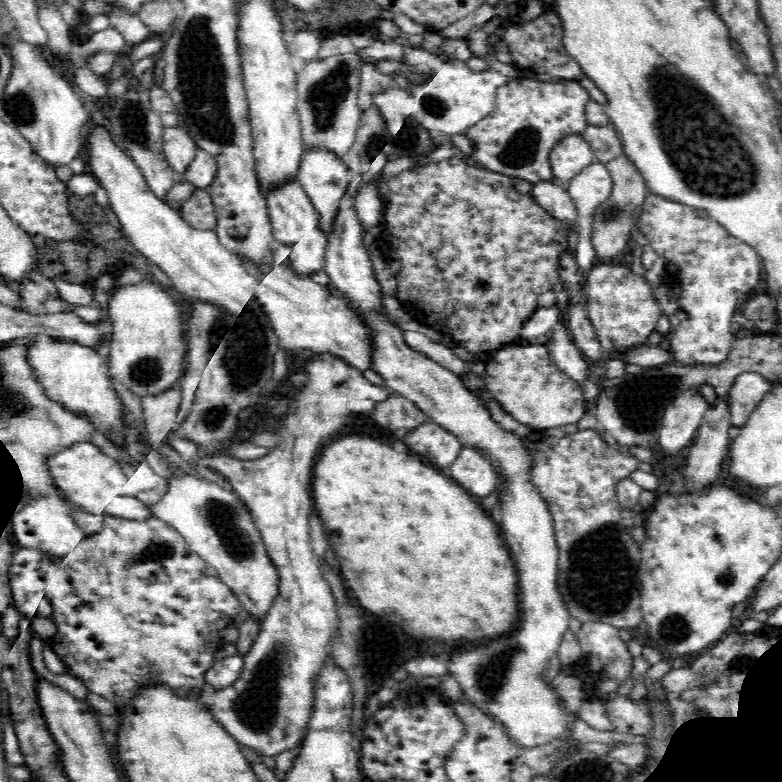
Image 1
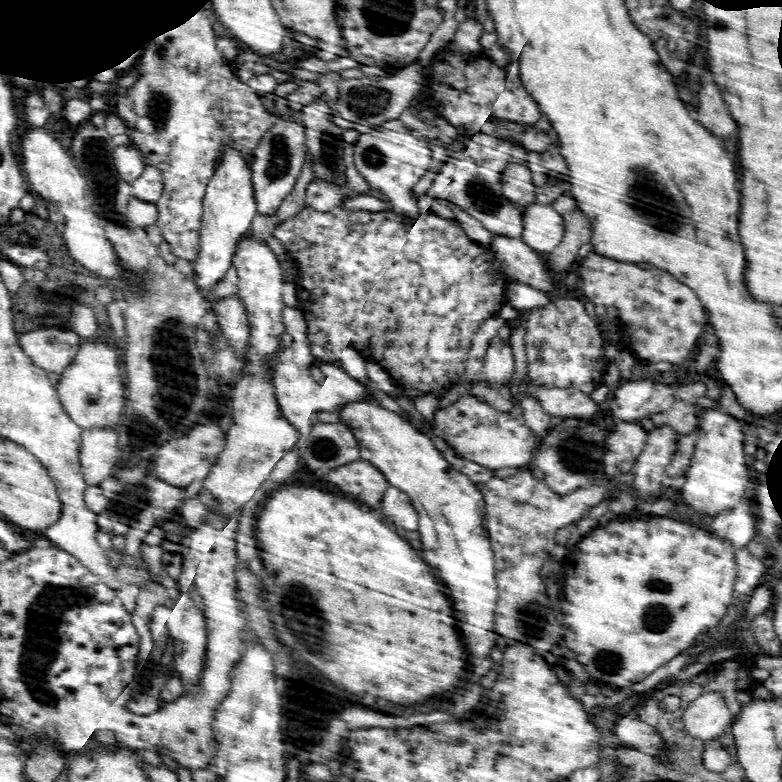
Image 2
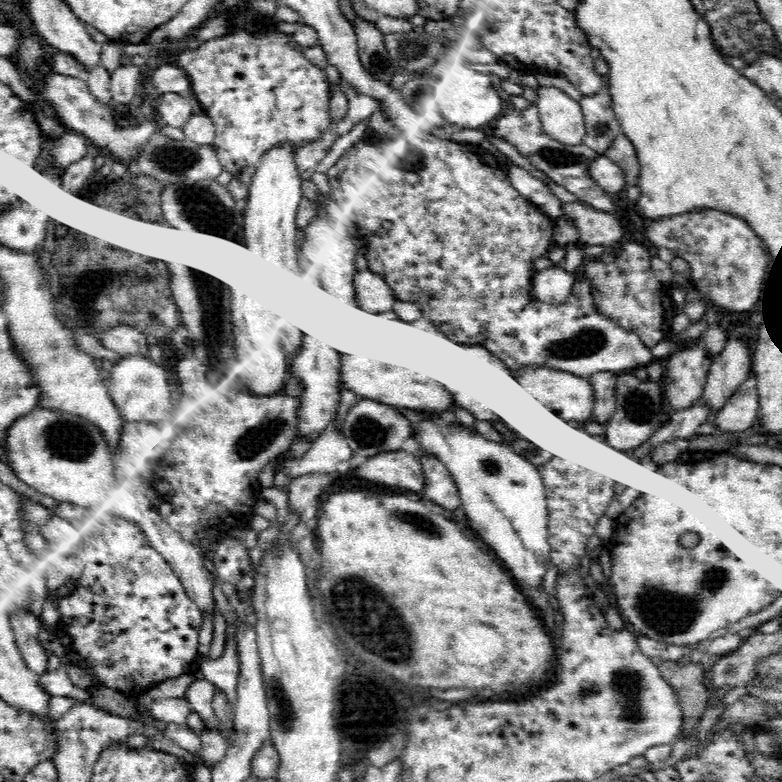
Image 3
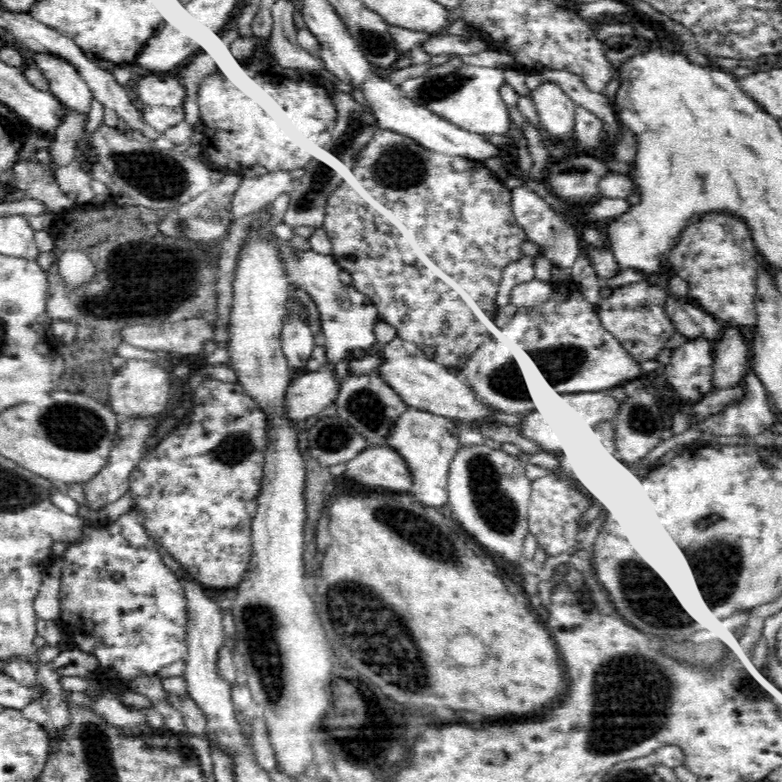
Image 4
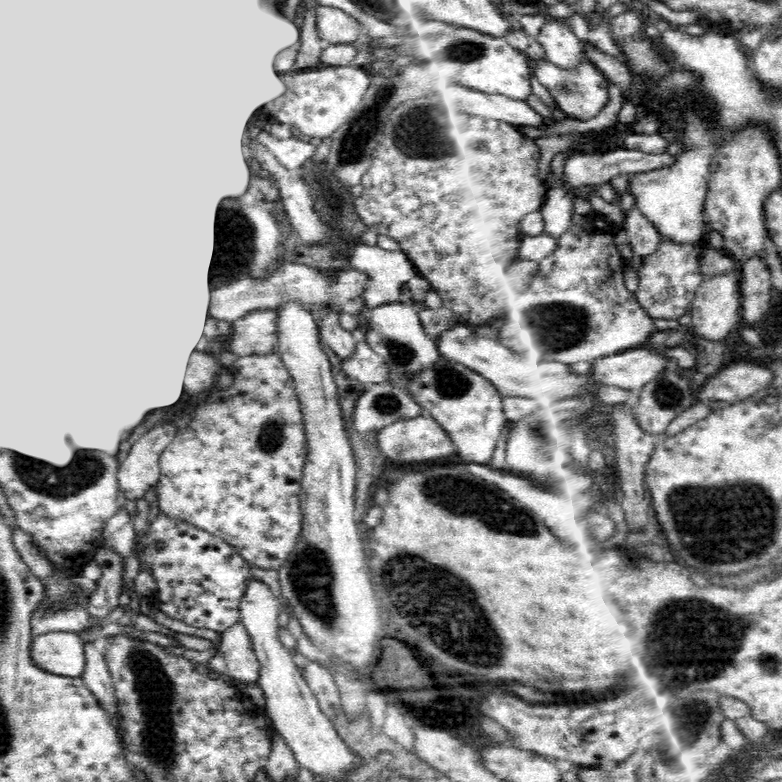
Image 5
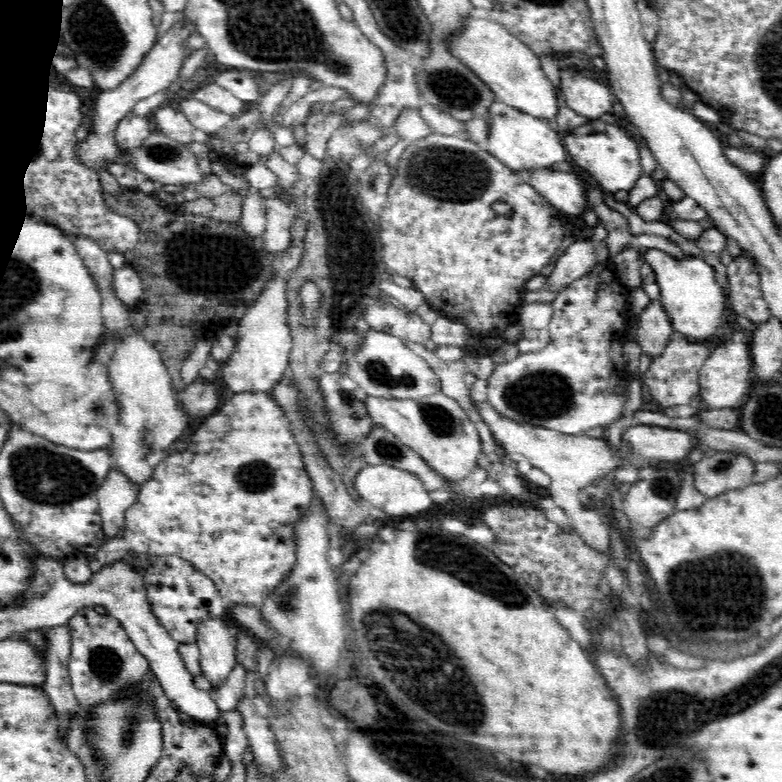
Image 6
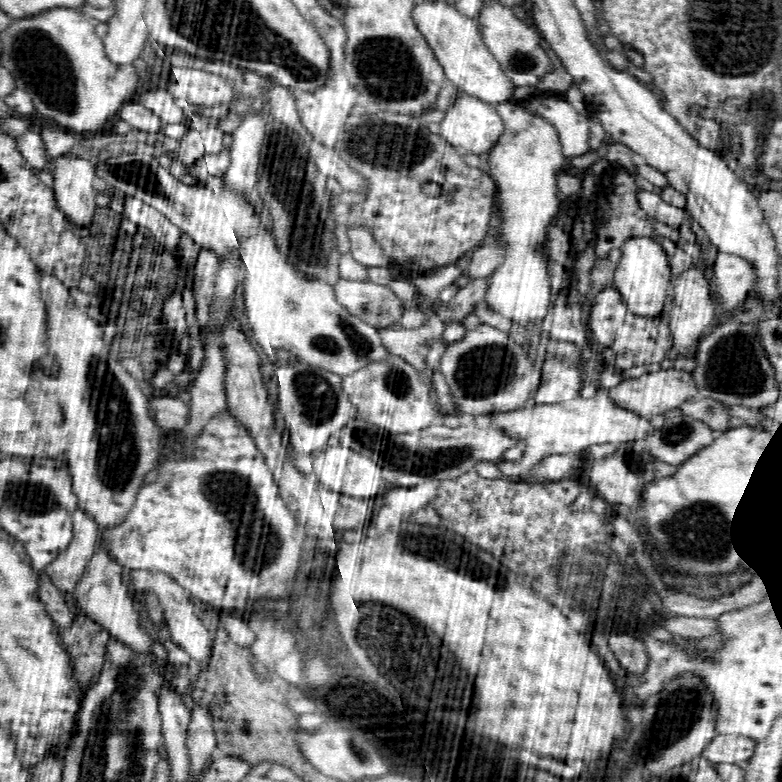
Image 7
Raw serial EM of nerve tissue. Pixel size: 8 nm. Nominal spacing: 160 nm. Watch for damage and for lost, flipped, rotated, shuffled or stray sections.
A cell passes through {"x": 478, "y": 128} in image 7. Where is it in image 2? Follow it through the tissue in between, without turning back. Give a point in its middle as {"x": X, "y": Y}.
{"x": 393, "y": 162}

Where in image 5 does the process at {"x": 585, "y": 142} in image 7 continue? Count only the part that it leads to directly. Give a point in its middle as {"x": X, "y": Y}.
{"x": 581, "y": 93}

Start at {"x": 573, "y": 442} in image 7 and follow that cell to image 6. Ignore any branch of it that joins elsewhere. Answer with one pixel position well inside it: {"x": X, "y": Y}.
{"x": 574, "y": 462}

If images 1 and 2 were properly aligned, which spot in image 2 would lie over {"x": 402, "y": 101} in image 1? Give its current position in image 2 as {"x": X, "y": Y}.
{"x": 360, "y": 135}

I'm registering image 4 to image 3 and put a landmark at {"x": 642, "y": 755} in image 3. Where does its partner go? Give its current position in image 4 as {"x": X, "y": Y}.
{"x": 641, "y": 750}

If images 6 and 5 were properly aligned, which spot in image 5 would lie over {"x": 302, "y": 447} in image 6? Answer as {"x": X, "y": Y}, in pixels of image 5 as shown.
{"x": 310, "y": 414}

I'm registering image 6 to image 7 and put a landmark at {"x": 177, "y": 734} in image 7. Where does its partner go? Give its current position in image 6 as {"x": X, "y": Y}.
{"x": 187, "y": 724}

